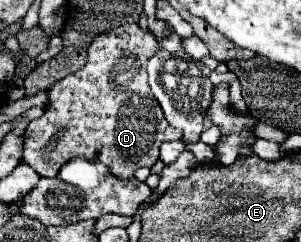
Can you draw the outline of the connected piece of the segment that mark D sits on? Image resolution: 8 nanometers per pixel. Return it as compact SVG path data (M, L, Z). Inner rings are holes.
M125 24L115 28L109 34L97 36L89 46L89 58L83 70L65 76L49 90L49 102L45 106L45 114L37 120L31 120L31 124L25 130L25 150L23 150L23 162L29 164L37 174L45 178L53 178L61 166L73 158L87 158L95 162L103 162L111 168L115 176L131 178L135 170L143 166L153 166L159 160L159 146L165 140L181 140L181 134L171 128L163 116L163 110L159 102L153 98L151 88L147 84L147 62L151 56L155 56L161 50L159 40L151 30L143 30L139 24ZM67 126L63 136L57 140L57 148L51 154L43 154L43 148L49 144L51 136L61 128Z

